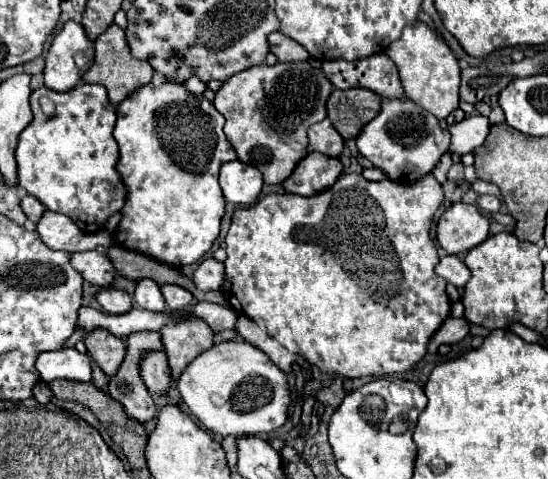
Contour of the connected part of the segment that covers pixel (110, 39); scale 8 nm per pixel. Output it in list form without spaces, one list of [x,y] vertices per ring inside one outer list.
[[[112,23],[112,25],[94,41],[94,63],[92,63],[92,67],[84,73],[84,81],[86,81],[86,83],[104,85],[106,91],[108,91],[110,103],[112,103],[112,105],[118,105],[118,103],[120,103],[124,97],[128,97],[134,89],[148,85],[150,79],[152,79],[152,75],[154,75],[154,69],[152,69],[146,61],[134,59],[134,57],[130,55],[124,29],[120,29],[118,25]]]

